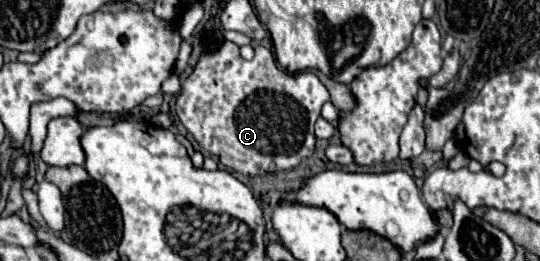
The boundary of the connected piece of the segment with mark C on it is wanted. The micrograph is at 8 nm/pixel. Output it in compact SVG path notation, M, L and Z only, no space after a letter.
M223 42L219 48L203 52L201 60L193 68L193 74L183 82L181 92L177 94L175 110L181 124L189 134L193 134L203 150L217 156L221 164L235 172L257 176L265 172L293 170L301 164L301 160L311 158L317 140L315 122L321 116L321 106L329 98L331 96L327 96L327 88L313 72L285 72L277 66L269 48L257 44L253 60L243 60L237 44Z

